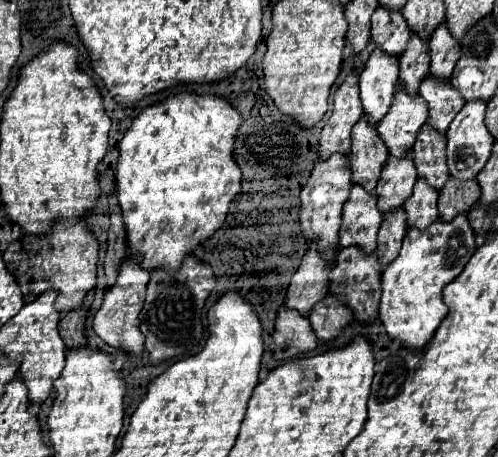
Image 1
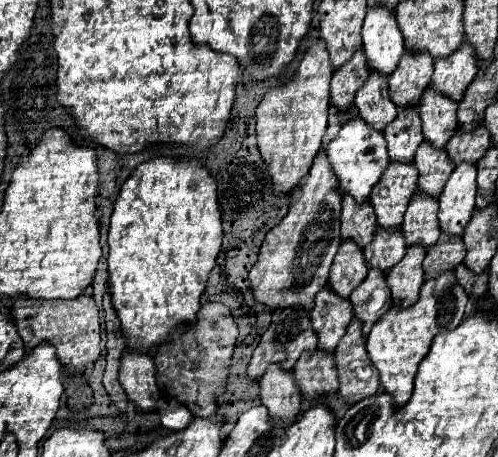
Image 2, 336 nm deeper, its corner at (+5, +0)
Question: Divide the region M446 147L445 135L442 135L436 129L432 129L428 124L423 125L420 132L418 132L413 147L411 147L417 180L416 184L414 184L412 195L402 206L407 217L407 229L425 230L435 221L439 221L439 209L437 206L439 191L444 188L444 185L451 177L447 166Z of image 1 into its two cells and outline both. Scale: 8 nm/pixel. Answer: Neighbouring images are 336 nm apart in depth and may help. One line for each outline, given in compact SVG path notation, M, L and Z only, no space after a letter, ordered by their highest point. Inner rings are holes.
M423 125L411 147L411 155L416 166L417 178L424 178L428 185L439 192L451 177L446 159L447 141L445 135Z
M417 178L412 195L402 206L407 217L407 229L425 230L439 221L438 196L439 192L424 178Z

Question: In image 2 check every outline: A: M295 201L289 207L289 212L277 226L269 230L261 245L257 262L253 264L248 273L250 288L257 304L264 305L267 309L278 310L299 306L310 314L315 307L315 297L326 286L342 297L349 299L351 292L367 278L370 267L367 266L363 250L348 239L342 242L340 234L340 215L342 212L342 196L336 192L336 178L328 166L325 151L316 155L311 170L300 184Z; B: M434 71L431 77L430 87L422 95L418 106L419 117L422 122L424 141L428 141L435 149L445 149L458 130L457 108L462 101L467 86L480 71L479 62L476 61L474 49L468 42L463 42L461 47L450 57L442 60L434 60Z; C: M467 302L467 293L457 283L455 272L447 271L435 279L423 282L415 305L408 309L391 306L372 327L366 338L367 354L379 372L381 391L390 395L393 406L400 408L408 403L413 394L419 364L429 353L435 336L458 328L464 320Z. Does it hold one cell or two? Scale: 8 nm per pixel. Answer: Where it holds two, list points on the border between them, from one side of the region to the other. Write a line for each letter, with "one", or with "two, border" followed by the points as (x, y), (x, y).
A: two, border (342, 242), (338, 246), (338, 251), (331, 263), (327, 278), (328, 285)
B: two, border (430, 85), (433, 89), (452, 98), (457, 103)
C: one

